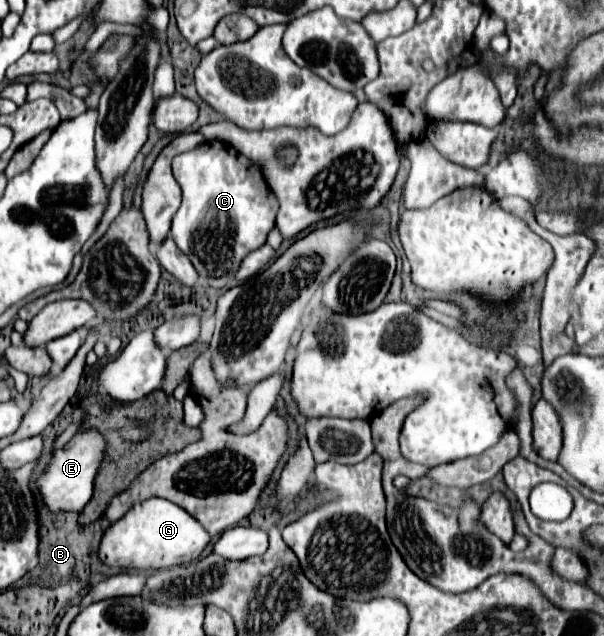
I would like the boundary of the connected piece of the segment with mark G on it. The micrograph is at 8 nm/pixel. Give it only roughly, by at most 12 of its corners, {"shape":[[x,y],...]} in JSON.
{"shape":[[170,500],[134,504],[104,530],[110,568],[196,560],[206,530]]}

